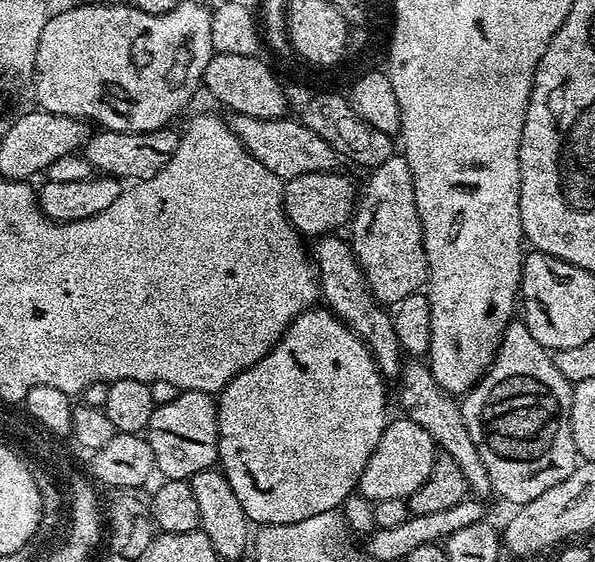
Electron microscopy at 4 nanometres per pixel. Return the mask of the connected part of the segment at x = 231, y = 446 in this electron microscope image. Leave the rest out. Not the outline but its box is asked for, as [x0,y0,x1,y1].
[217,308,387,526]

